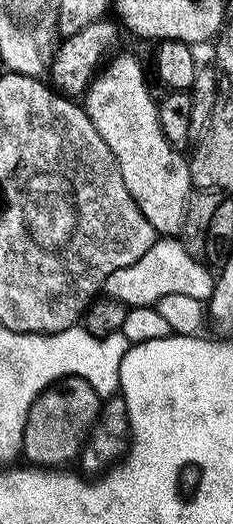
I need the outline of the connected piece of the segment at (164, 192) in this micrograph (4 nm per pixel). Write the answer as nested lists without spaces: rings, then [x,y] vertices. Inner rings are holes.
[[[115,56],[91,82],[90,88],[84,94],[84,108],[96,131],[100,131],[100,139],[108,143],[108,151],[112,151],[116,159],[120,175],[124,175],[124,183],[128,183],[132,199],[136,199],[140,211],[144,211],[144,219],[148,219],[148,223],[152,223],[152,227],[163,238],[174,239],[185,230],[186,215],[192,204],[190,189],[193,190],[195,184],[190,177],[190,163],[165,137],[159,102],[154,101],[153,95],[150,94],[150,85],[146,82],[146,73],[142,70],[141,63],[134,57],[117,57]]]

